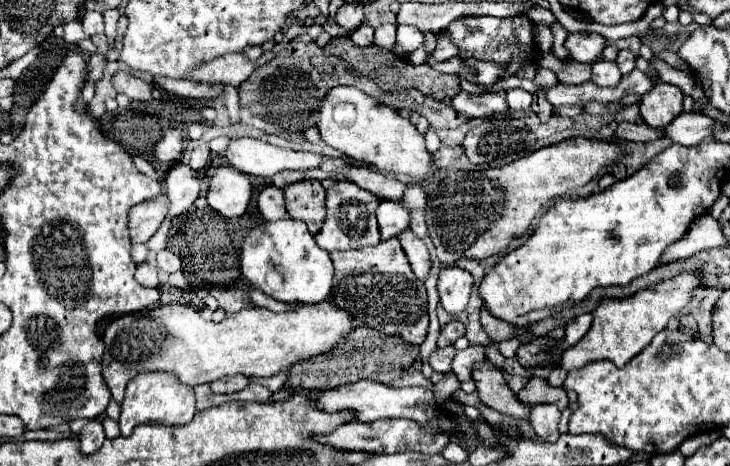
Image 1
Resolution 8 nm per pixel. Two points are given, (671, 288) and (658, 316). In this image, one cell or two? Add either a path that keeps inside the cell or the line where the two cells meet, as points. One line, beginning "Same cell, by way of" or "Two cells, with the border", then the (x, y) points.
Same cell, by way of (659, 301)

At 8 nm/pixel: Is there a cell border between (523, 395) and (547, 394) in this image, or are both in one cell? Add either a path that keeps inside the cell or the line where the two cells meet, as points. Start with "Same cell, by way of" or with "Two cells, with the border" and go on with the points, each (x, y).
Same cell, by way of (535, 395)

